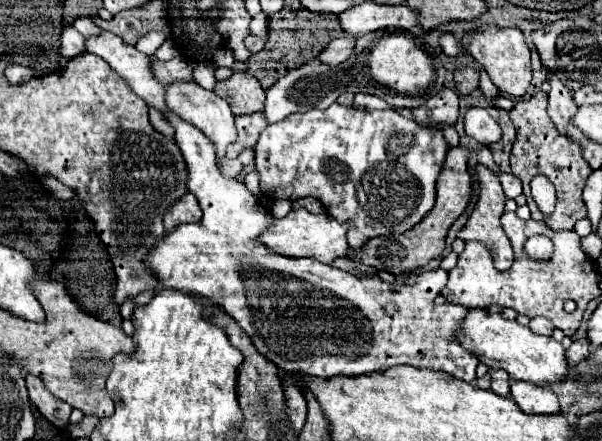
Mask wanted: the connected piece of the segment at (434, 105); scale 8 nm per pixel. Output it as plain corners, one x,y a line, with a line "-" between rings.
450,88
440,90
436,96
428,98
424,106
412,110
414,122
424,126
442,128
444,124
454,126
458,118
458,94

